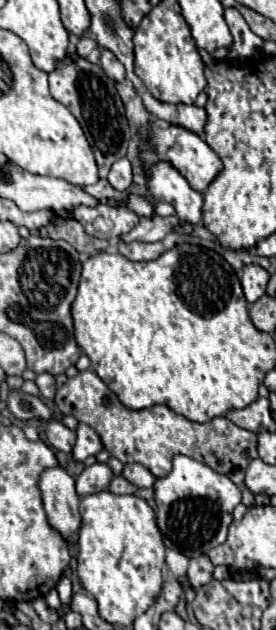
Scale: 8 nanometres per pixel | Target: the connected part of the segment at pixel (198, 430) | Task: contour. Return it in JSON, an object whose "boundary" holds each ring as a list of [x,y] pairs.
{"boundary":[[[91,369],[79,371],[57,389],[55,405],[61,413],[73,415],[77,421],[87,423],[101,437],[103,447],[117,457],[123,465],[141,463],[157,479],[171,471],[171,459],[175,455],[195,457],[195,461],[207,463],[211,469],[227,475],[235,485],[243,487],[245,471],[257,457],[257,435],[237,427],[227,417],[215,417],[207,423],[193,423],[183,415],[171,411],[167,405],[153,405],[149,409],[131,411],[115,397],[113,391]]]}

